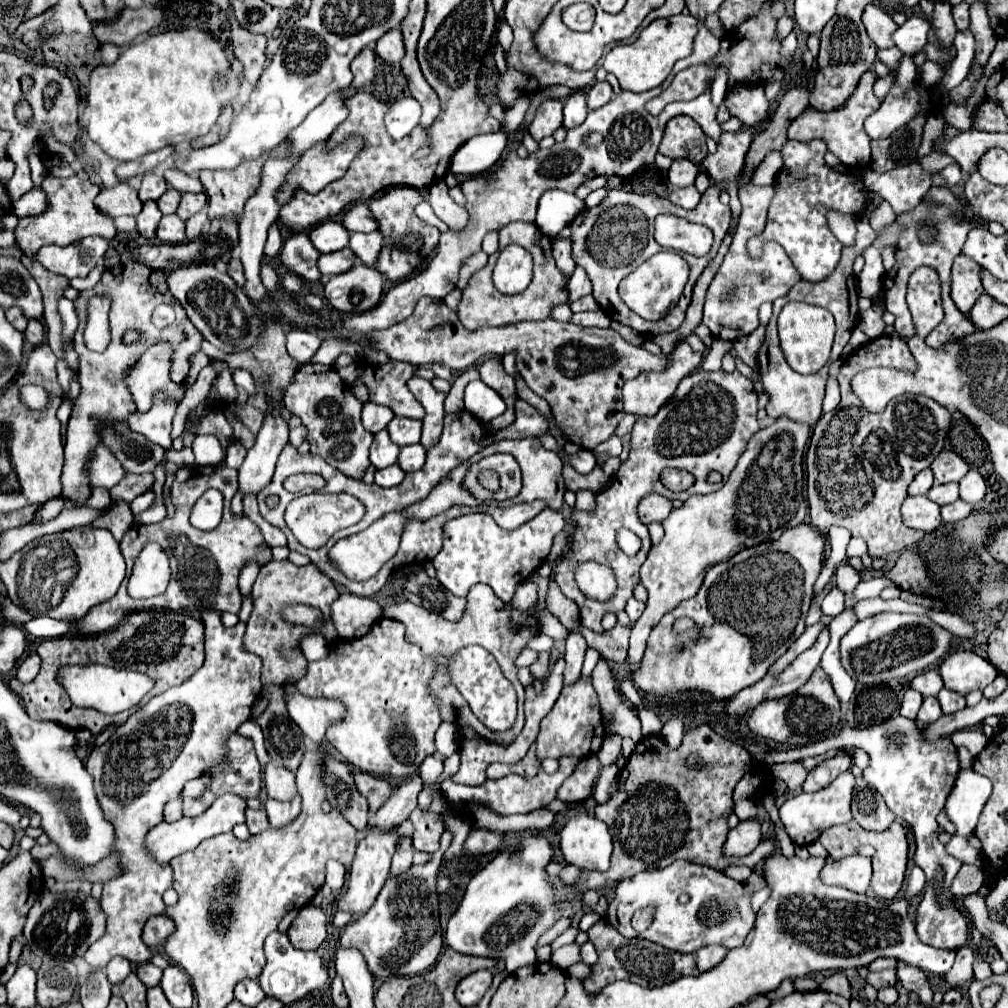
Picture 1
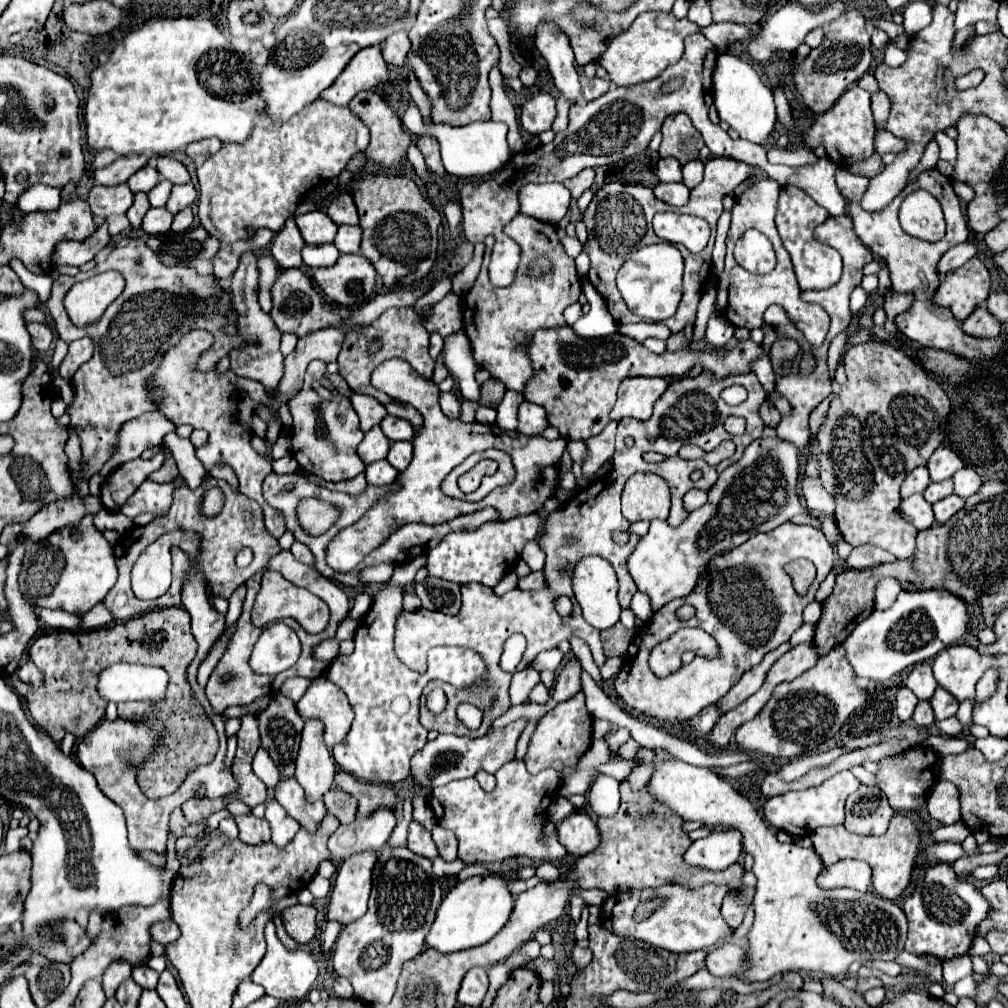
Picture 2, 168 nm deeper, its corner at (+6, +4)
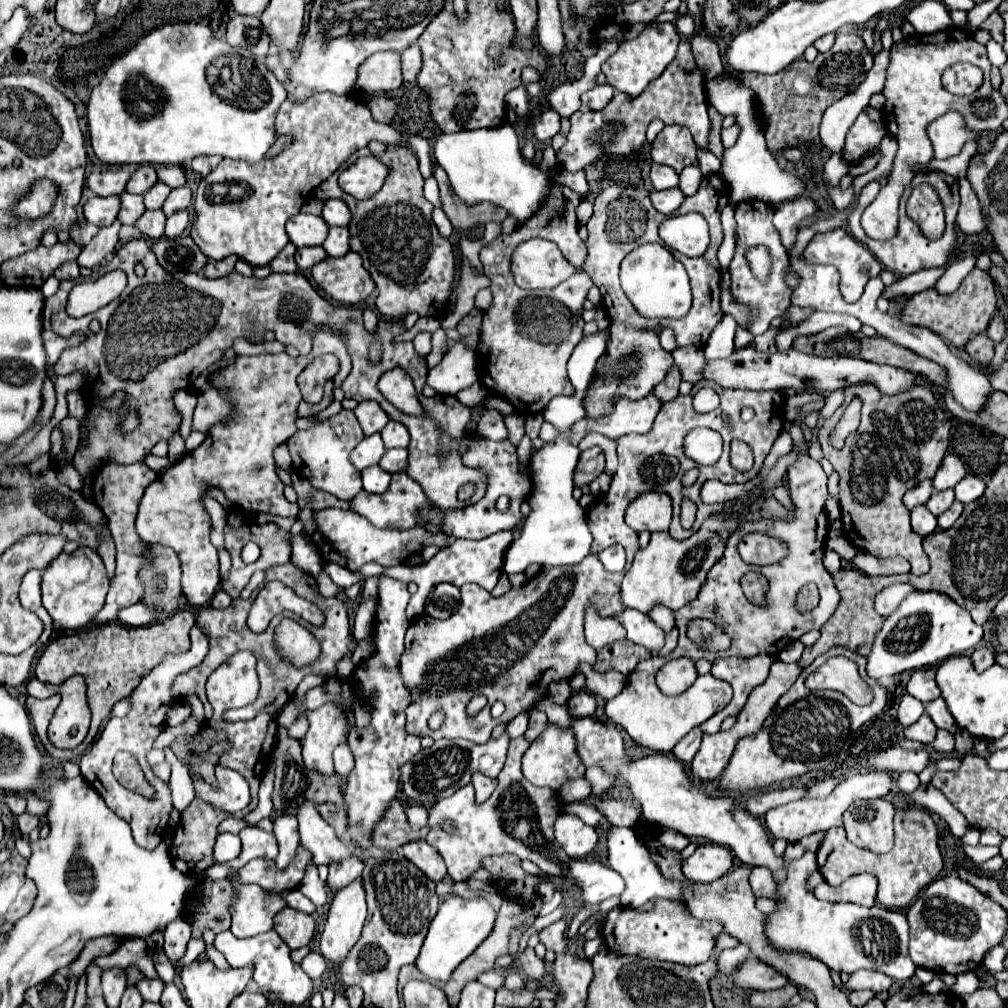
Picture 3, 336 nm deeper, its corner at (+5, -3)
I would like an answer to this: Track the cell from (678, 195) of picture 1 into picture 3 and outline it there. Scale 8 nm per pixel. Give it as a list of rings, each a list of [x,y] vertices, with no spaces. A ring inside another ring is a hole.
[[[671,188],[671,190],[653,190],[651,192],[651,202],[653,206],[661,212],[661,214],[673,214],[685,200],[685,194],[679,188]]]

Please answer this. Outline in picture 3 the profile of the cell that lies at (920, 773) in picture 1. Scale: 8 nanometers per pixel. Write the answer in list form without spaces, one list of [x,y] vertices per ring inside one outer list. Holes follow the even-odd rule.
[[[941,878],[935,880],[935,884],[929,884],[925,890],[921,890],[917,900],[907,910],[907,920],[911,932],[909,940],[911,960],[915,962],[915,966],[933,970],[937,974],[961,974],[977,970],[985,952],[997,946],[1007,932],[1007,912],[989,896],[983,896],[977,888],[973,888],[969,882],[961,878]]]

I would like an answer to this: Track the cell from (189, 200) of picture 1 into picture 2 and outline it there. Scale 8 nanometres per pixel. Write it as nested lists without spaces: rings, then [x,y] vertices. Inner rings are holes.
[[[186,183],[186,185],[174,185],[172,187],[172,193],[170,193],[170,199],[166,203],[166,209],[170,213],[178,213],[182,211],[184,207],[190,207],[196,199],[196,189],[192,183]]]

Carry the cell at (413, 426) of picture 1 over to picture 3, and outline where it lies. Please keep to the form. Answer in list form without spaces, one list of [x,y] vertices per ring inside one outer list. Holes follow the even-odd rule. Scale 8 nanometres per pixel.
[[[389,420],[387,426],[381,430],[385,448],[407,448],[409,446],[409,432],[403,424]]]

